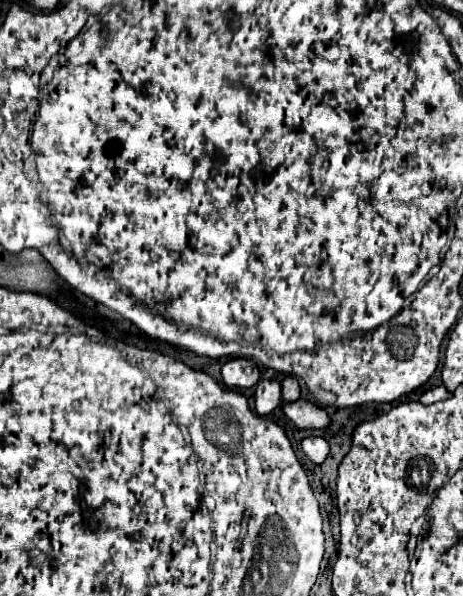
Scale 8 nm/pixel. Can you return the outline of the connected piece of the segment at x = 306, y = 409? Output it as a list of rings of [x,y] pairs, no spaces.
[[[299,399],[295,403],[283,403],[283,411],[299,429],[325,429],[331,423],[327,411],[307,399]]]

